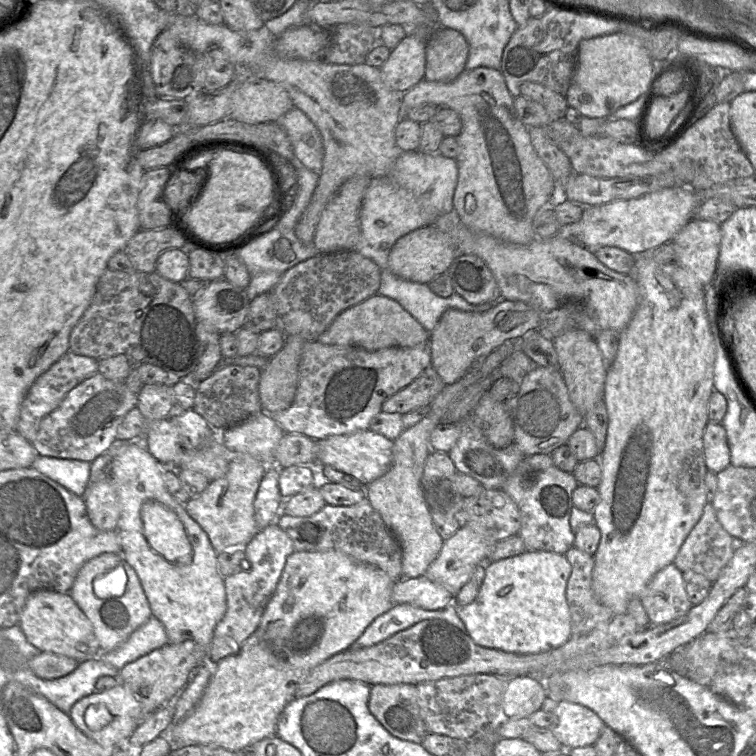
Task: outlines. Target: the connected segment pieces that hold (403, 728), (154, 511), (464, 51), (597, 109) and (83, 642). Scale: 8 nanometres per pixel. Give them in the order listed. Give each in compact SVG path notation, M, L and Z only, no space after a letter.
M374 684L368 707L379 723L399 739L421 743L428 734L420 713L417 685Z
M146 501L141 508L144 535L157 553L172 563L188 565L193 550L177 515L157 501Z
M437 27L427 41L424 79L453 81L465 71L468 55L469 45L459 31Z
M613 33L582 40L577 48L574 73L565 93L568 106L578 110L583 117L612 119L612 114L645 94L651 77L661 63L651 59L643 43L625 33Z
M52 590L32 593L25 603L18 625L28 642L41 652L67 656L79 663L100 655L100 646L93 626L69 593Z

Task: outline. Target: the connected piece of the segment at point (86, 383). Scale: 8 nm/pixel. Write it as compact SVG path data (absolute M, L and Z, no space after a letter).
M97 372L70 390L59 406L41 420L31 444L42 456L91 463L116 440L119 424L137 402L138 395L127 387L125 381L113 381Z

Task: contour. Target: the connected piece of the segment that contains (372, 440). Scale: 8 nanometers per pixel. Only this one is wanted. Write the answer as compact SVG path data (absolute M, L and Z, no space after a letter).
M359 430L350 434L332 435L317 440L317 445L317 463L321 466L331 466L341 472L349 474L363 486L367 486L384 475L391 465L393 441L370 430Z

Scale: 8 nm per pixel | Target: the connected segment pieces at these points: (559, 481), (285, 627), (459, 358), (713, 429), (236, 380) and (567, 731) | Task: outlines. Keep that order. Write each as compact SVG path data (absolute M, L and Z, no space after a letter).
M550 454L525 456L505 481L502 490L516 503L520 511L519 535L528 550L550 551L565 555L574 546L575 532L570 526L573 492L579 485L573 473L556 467Z
M337 550L321 552L294 551L286 560L275 592L265 608L261 622L256 631L244 642L236 654L224 657L213 667L211 679L197 705L181 721L173 723L165 735L167 735L175 747L216 745L234 752L248 751L249 747L263 738L277 735L276 727L280 714L285 706L296 698L295 693L297 687L308 677L311 671L333 655L350 649L351 645L362 635L376 617L387 612L395 605L392 599L392 587L394 583L395 581L393 581L383 570L372 565L357 562L350 556Z
M500 299L492 309L480 313L449 309L430 332L431 366L445 385L453 384L470 369L474 360L486 357L507 340L536 331L539 325L538 311L521 301Z
M708 422L703 435L703 447L709 471L717 474L731 465L727 434L721 423Z
M224 364L218 366L206 379L195 384L193 410L216 430L239 424L262 411L258 393L261 369L254 366Z
M567 700L559 701L552 713L554 724L549 728L565 750L593 746L605 726L593 710Z

